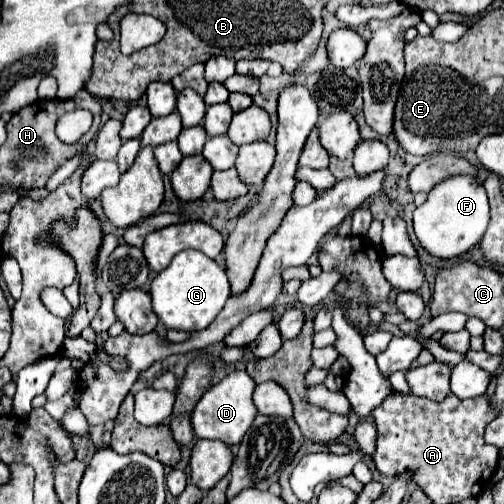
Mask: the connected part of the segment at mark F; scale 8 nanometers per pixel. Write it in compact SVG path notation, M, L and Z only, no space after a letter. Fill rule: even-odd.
M471 174L445 178L431 188L427 200L413 212L413 228L421 246L437 258L455 258L481 242L489 222L489 202L483 182Z

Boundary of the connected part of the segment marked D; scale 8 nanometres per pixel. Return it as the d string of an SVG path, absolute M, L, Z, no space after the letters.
M235 370L227 374L219 384L209 388L197 402L193 410L193 432L197 438L209 438L209 440L221 440L229 446L239 444L249 426L253 424L257 416L257 408L251 400L251 394L255 390L255 380L245 370Z

